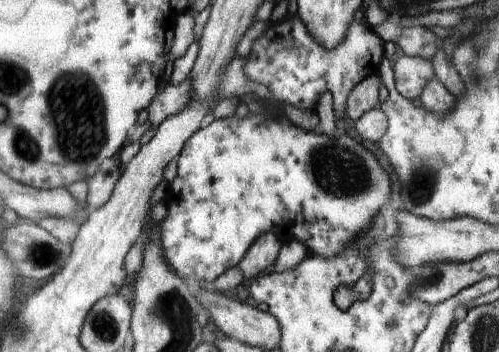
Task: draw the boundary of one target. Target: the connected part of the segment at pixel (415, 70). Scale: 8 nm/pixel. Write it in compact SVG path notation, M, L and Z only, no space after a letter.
M403 55L393 66L394 83L401 96L410 101L421 96L423 88L435 78L432 60L421 56Z

